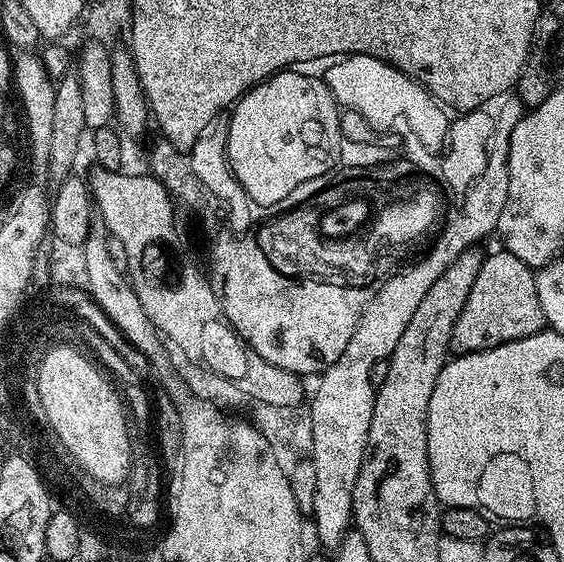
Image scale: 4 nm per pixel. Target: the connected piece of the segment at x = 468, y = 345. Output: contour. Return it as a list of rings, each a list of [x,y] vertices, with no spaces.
[[[504,248],[498,250],[498,254],[491,254],[491,252],[485,254],[483,264],[479,268],[479,276],[475,276],[475,285],[471,287],[471,296],[467,296],[467,304],[463,304],[463,312],[459,312],[459,320],[455,320],[452,349],[457,354],[473,354],[477,350],[490,350],[499,344],[523,340],[546,329],[543,308],[539,308],[539,292],[534,271],[527,264],[523,264],[519,256],[510,254]]]

